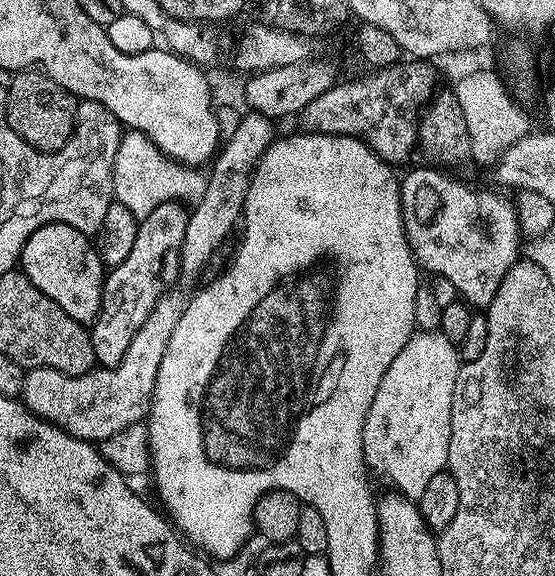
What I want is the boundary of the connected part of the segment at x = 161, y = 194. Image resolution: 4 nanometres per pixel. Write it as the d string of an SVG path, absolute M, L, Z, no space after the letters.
M129 129L123 131L118 152L114 156L112 192L115 201L130 208L130 212L138 220L150 216L154 208L167 202L195 204L206 192L207 183L208 175L205 171L166 157L142 132Z

